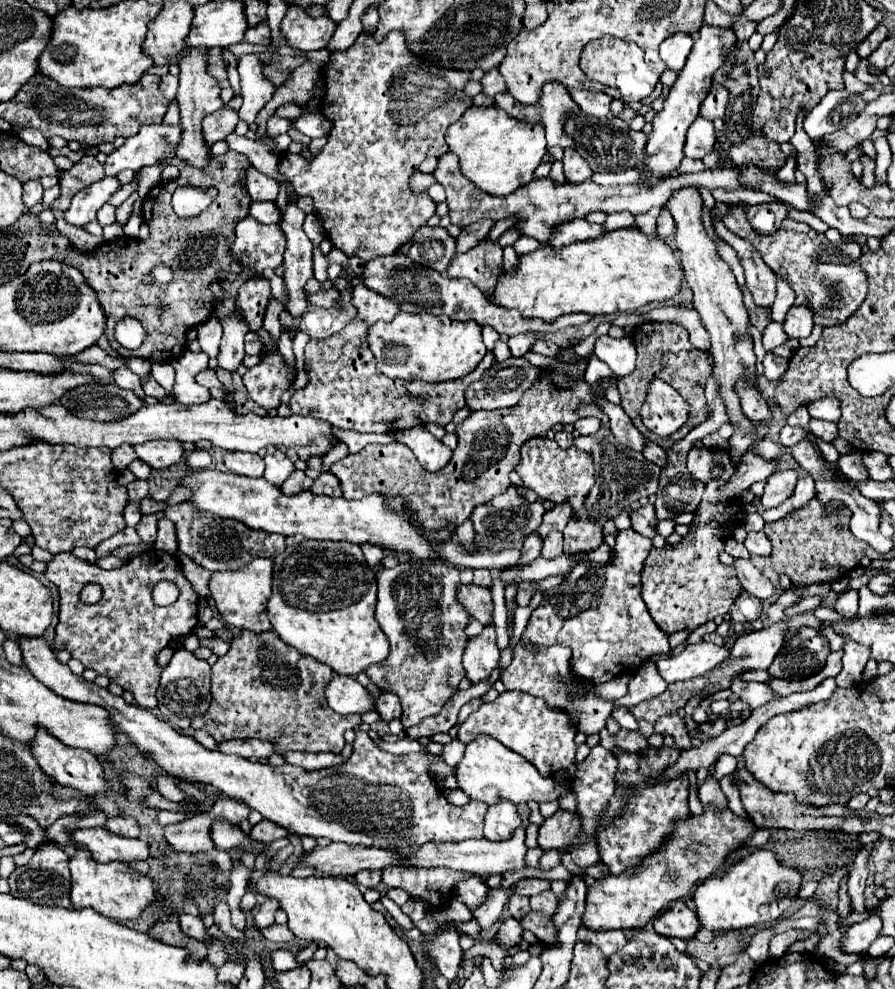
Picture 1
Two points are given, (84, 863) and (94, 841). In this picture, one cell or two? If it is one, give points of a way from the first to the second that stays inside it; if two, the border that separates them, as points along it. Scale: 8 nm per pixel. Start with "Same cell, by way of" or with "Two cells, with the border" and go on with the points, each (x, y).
Two cells, with the border (71, 842), (84, 845), (91, 852), (91, 855), (101, 863), (123, 862), (130, 864)

